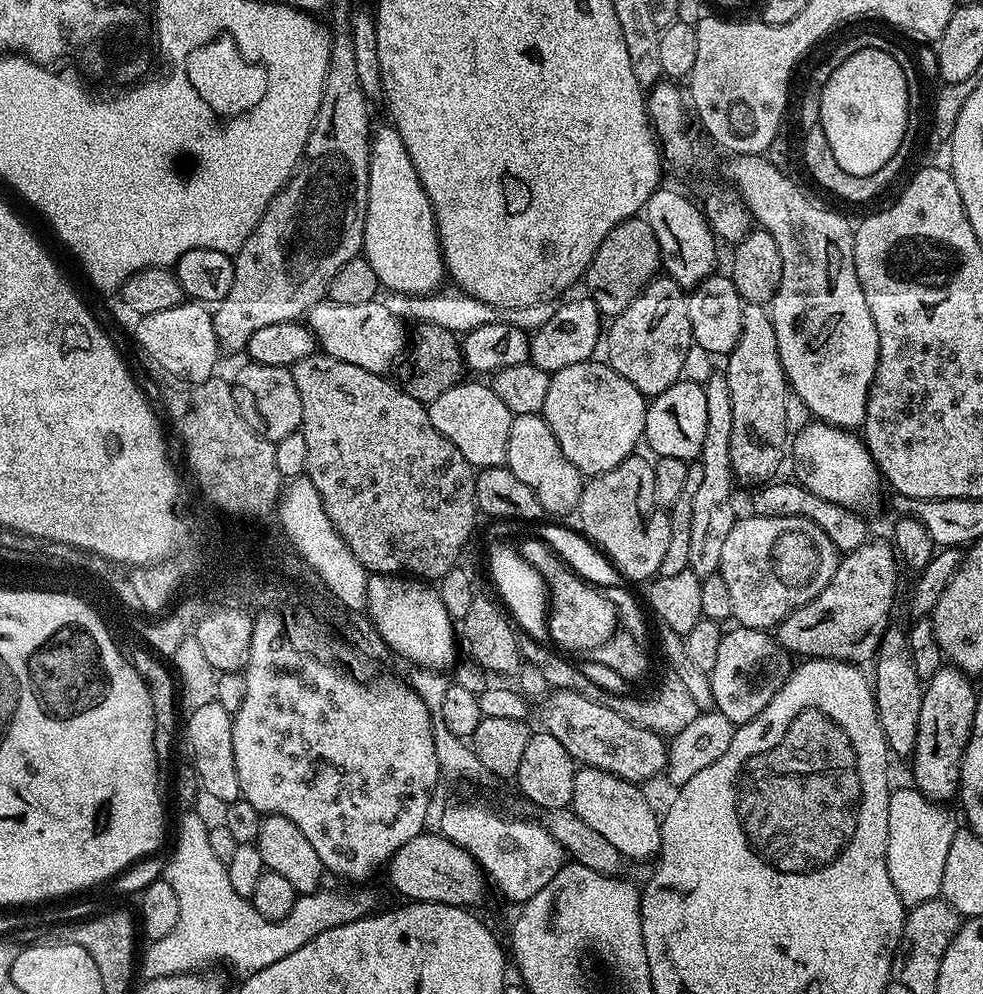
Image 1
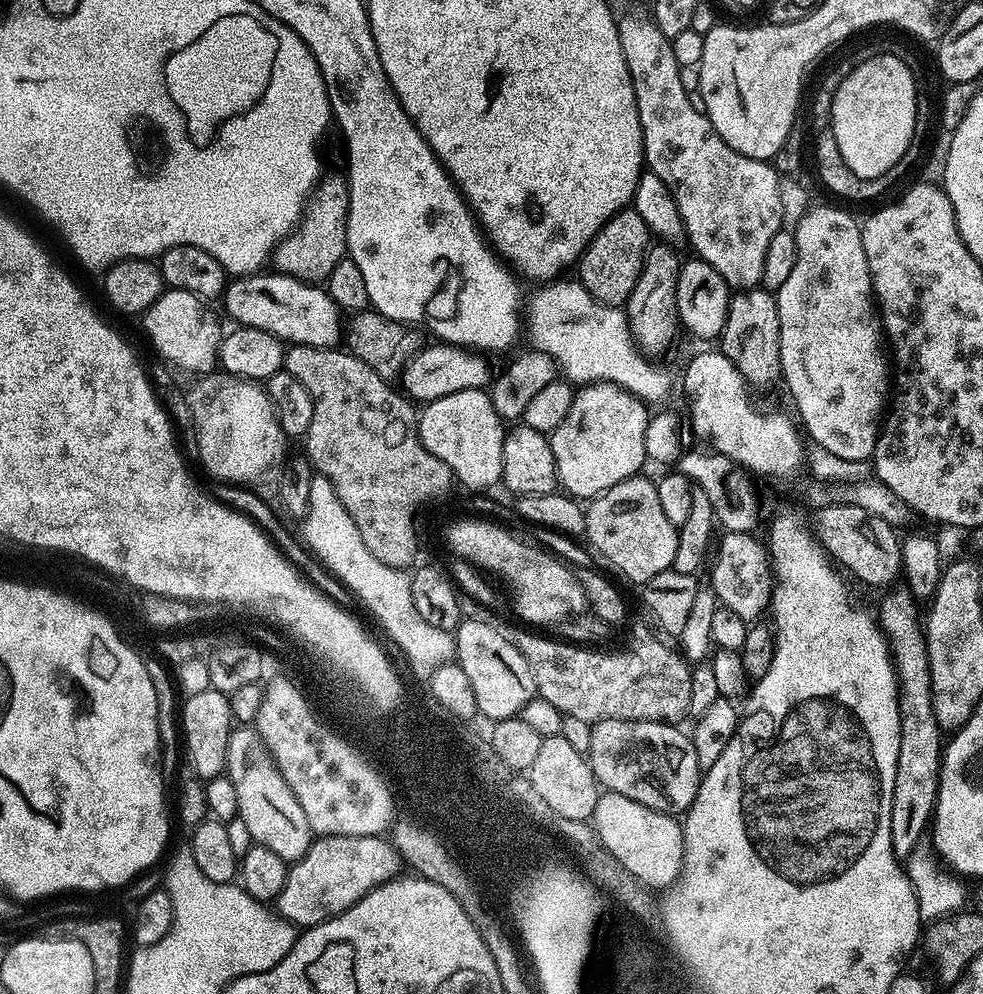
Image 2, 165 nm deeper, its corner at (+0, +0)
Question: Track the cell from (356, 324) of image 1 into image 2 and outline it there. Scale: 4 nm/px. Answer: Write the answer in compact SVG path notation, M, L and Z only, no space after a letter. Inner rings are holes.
M253 274L233 279L222 301L237 325L274 334L289 345L305 344L315 348L336 348L342 340L342 310L328 297L323 287L313 286L283 274Z

